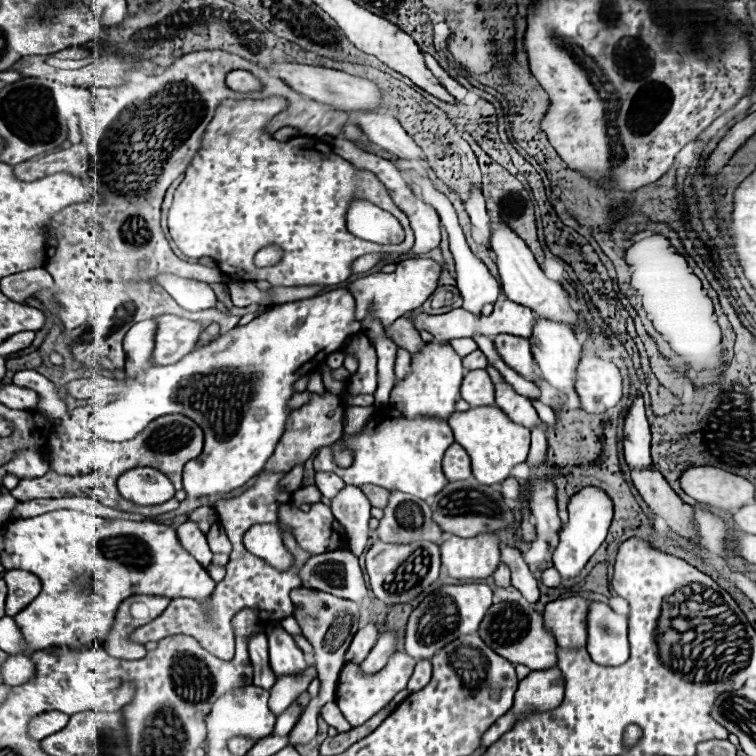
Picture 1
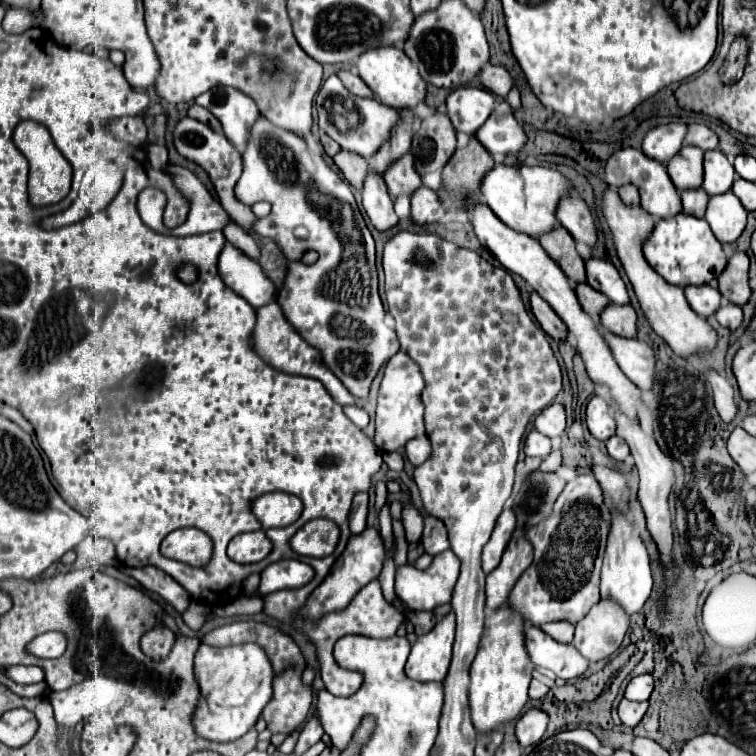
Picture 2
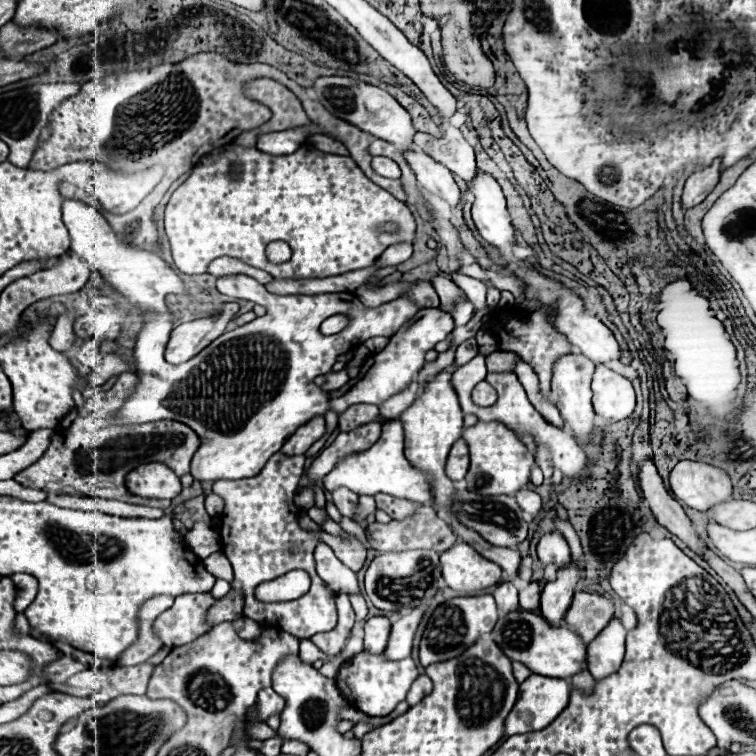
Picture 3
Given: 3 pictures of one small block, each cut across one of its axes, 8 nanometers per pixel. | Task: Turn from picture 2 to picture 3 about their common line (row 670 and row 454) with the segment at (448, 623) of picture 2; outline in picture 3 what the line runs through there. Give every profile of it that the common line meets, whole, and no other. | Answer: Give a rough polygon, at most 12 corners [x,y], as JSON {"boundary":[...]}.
{"boundary":[[444,368],[400,414],[406,458],[432,474],[434,502],[452,504],[444,474],[462,410]]}

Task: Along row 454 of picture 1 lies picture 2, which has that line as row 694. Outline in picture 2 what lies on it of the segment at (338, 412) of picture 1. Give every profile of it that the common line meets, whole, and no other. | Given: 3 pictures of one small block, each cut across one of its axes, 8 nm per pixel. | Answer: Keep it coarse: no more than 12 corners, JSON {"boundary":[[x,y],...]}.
{"boundary":[[300,670],[274,678],[262,718],[290,734],[310,716],[312,688]]}

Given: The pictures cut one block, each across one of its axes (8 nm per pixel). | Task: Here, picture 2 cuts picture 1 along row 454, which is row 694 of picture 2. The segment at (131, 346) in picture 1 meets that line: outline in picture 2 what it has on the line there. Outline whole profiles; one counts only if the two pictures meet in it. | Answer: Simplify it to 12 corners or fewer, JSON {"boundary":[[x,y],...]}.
{"boundary":[[200,644],[198,736],[244,736],[272,698],[256,644]]}

